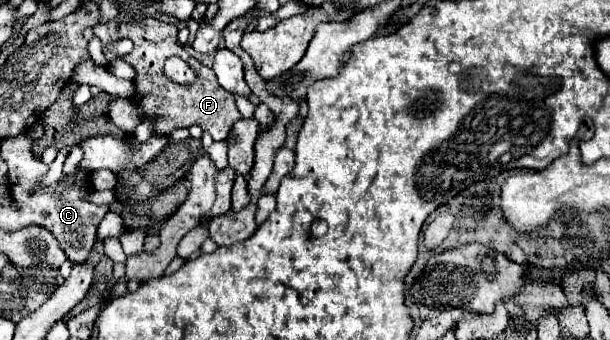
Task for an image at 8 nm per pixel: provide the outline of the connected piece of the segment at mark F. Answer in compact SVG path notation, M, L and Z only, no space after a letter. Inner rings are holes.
M145 18L133 24L119 24L119 32L121 38L129 38L133 42L133 52L127 54L125 60L137 70L137 78L133 82L135 84L133 100L141 110L141 122L151 120L153 116L161 116L157 122L153 122L153 130L163 136L167 136L175 128L187 128L191 124L197 124L203 130L207 130L213 136L213 140L225 140L231 126L241 118L235 106L235 98L219 86L215 72L211 68L183 54L183 48L177 44L177 26L153 18ZM169 56L179 56L179 58L183 56L183 60L195 70L197 80L191 86L175 84L165 76L163 66Z

